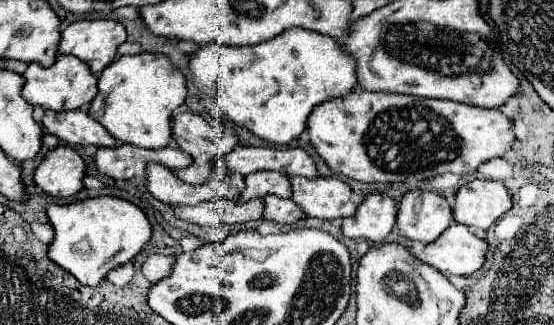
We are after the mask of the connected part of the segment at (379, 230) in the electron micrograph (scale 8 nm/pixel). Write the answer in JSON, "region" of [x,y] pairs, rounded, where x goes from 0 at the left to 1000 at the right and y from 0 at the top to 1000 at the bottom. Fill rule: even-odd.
{"region":[[[664,597],[639,665],[617,671],[625,732],[693,745],[715,689],[715,622],[697,597]]]}

